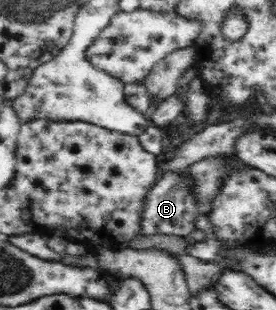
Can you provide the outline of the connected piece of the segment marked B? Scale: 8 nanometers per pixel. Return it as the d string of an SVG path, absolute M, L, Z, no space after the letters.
M181 173L167 174L150 188L144 200L144 210L142 212L142 232L143 235L177 235L187 237L191 230L195 230L195 214L197 214L197 204L194 202L194 195L189 186L191 181L180 177Z

